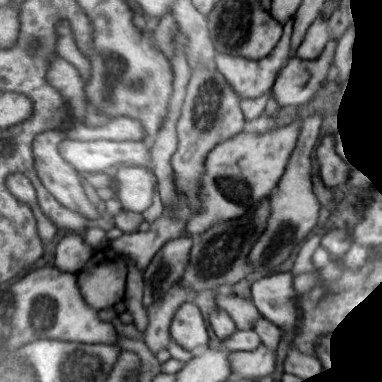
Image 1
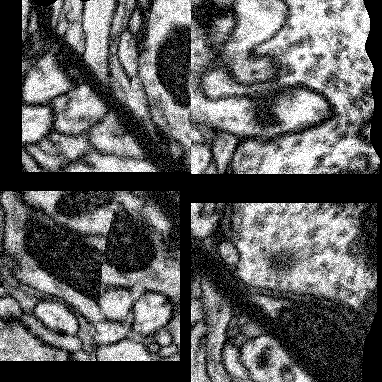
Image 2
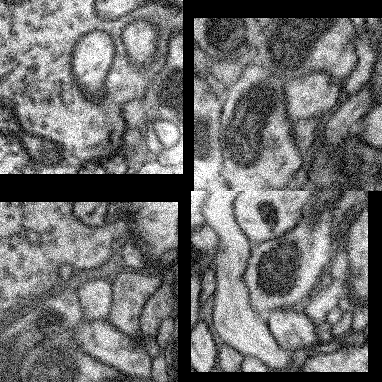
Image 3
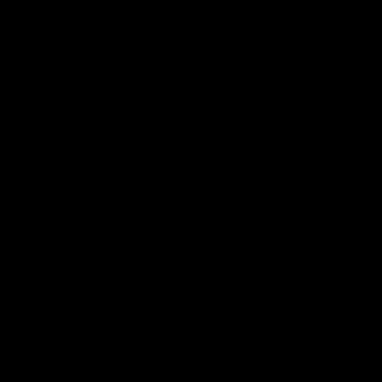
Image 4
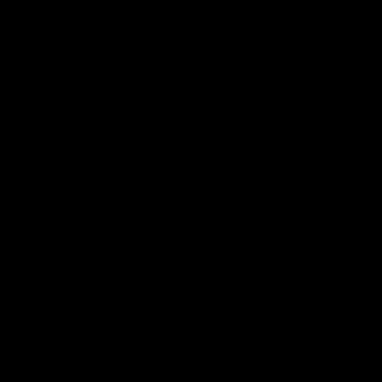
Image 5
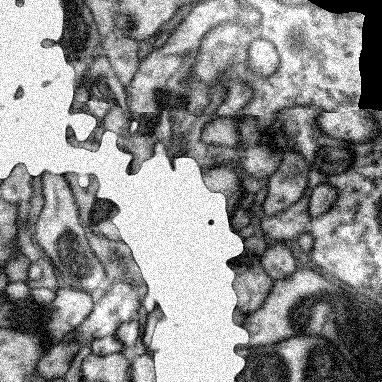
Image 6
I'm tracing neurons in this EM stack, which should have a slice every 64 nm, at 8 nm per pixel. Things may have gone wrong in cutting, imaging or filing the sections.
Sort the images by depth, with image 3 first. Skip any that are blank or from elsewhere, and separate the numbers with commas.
3, 6, 1, 2

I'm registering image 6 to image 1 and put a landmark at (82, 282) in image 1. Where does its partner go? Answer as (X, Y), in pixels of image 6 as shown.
(265, 287)

